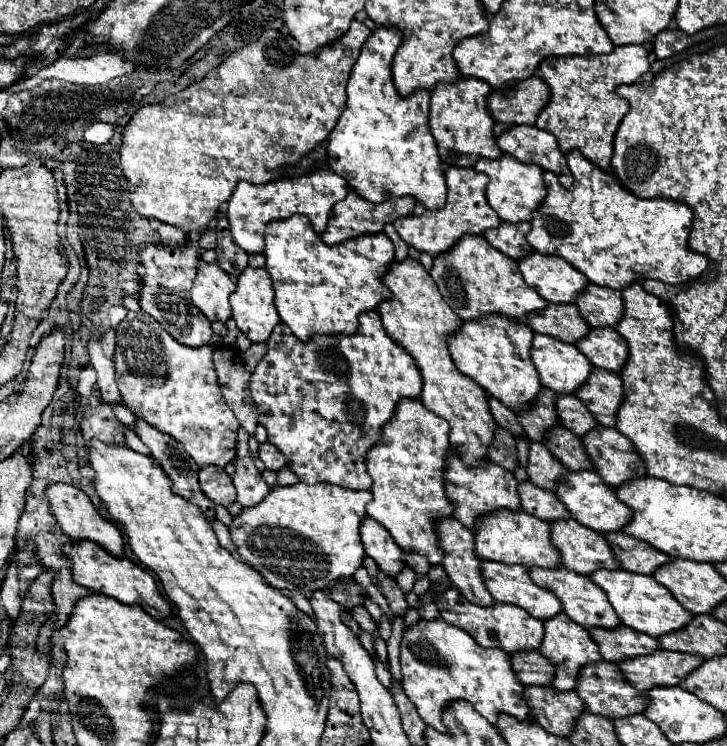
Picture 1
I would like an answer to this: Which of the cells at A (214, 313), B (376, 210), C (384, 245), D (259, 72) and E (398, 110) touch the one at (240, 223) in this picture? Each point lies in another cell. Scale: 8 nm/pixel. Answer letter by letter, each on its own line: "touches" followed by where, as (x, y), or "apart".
A: apart
B: touches (331, 210)
C: touches (285, 218)
D: touches (251, 183)
E: touches (338, 174)

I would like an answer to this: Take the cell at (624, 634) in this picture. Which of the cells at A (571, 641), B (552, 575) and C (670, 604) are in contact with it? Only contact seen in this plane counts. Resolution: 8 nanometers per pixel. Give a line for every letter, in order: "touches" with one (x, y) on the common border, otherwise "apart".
A: touches (595, 643)
B: touches (603, 627)
C: touches (638, 631)

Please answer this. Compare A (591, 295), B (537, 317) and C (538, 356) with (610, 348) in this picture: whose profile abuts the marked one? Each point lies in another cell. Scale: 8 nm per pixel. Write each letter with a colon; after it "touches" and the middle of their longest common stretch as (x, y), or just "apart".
A: touches (601, 327)
B: touches (583, 336)
C: touches (583, 354)

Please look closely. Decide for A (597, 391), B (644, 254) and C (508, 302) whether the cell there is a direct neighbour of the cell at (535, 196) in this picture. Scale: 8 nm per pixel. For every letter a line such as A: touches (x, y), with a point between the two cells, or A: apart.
A: apart
B: touches (543, 198)
C: apart

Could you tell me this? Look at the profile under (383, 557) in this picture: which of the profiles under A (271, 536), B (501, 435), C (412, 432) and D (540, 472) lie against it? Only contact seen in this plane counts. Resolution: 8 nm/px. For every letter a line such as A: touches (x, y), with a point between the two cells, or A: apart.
A: touches (360, 535)
B: apart
C: touches (387, 531)
D: apart

